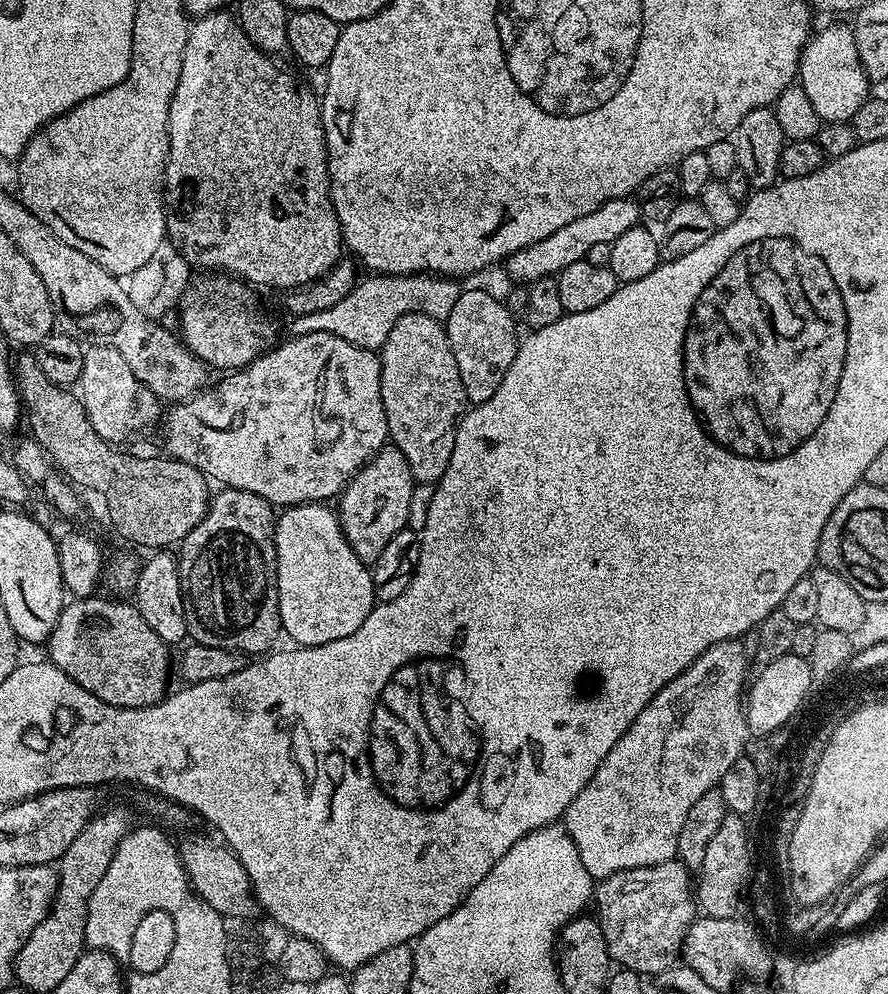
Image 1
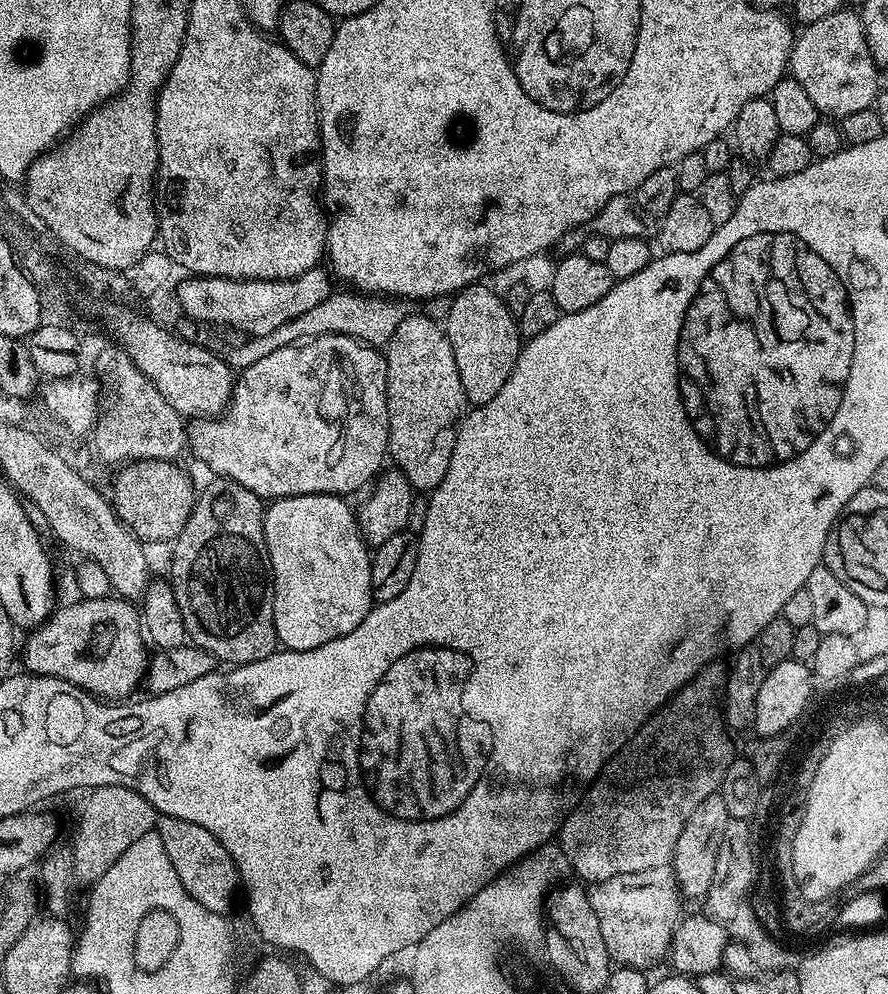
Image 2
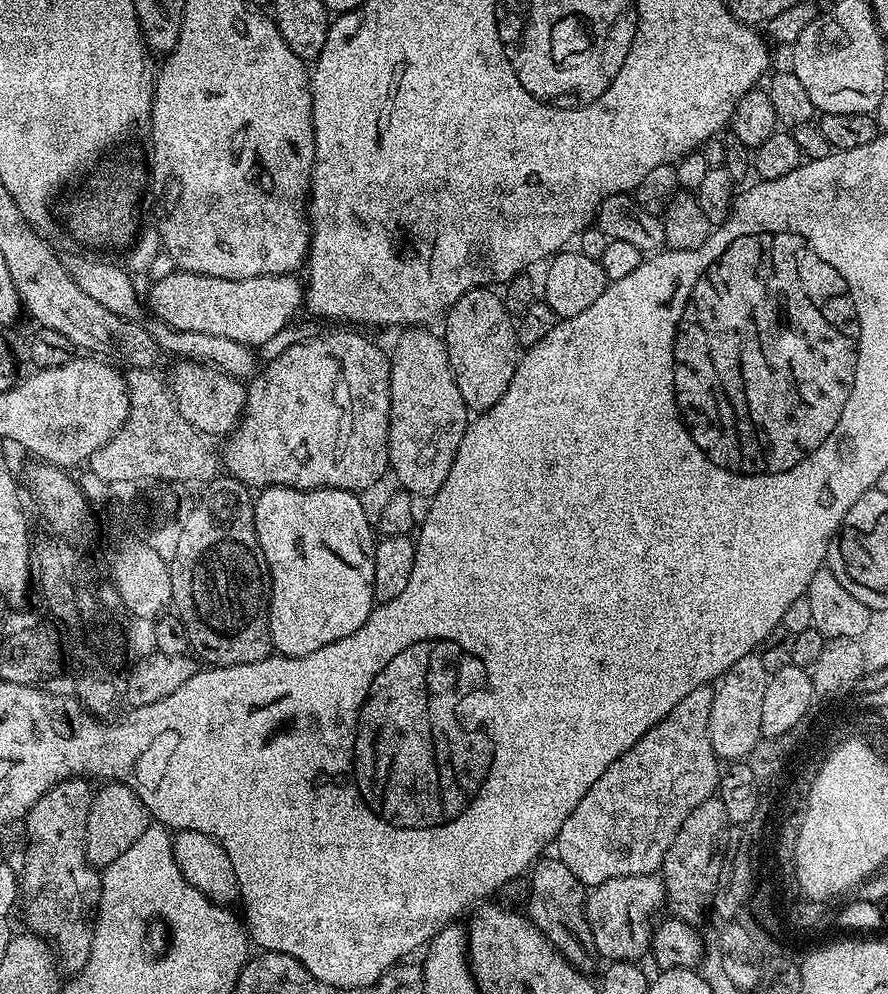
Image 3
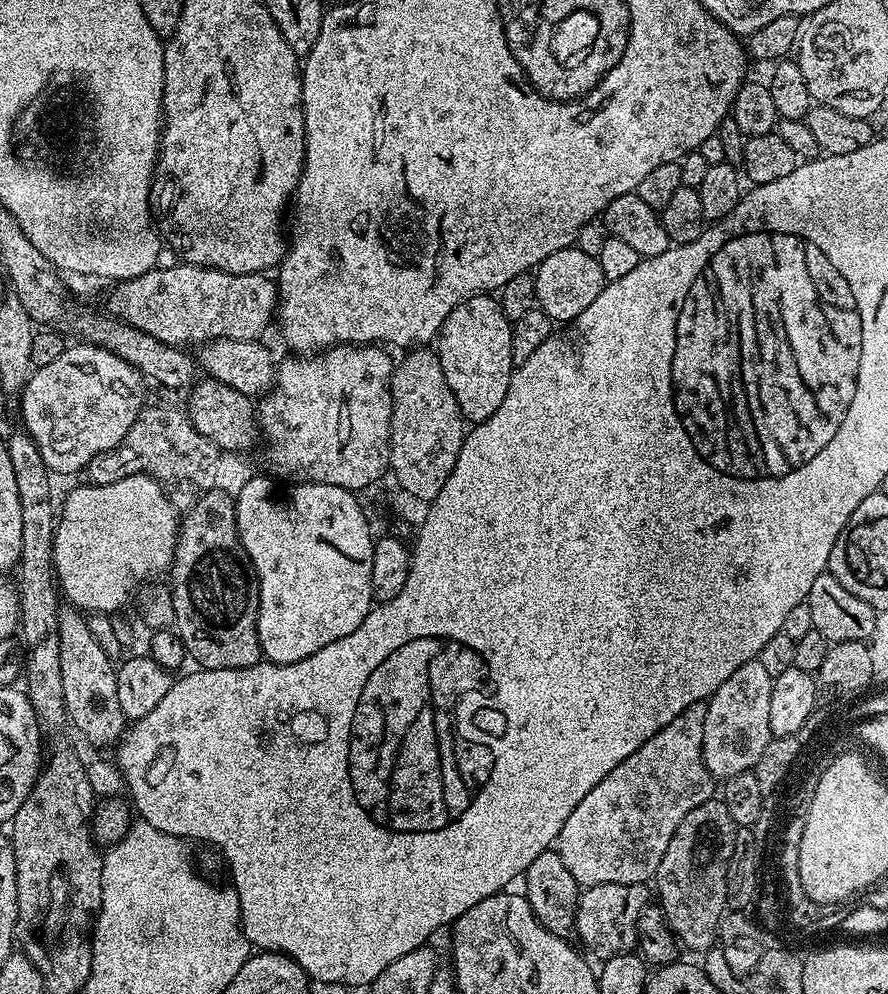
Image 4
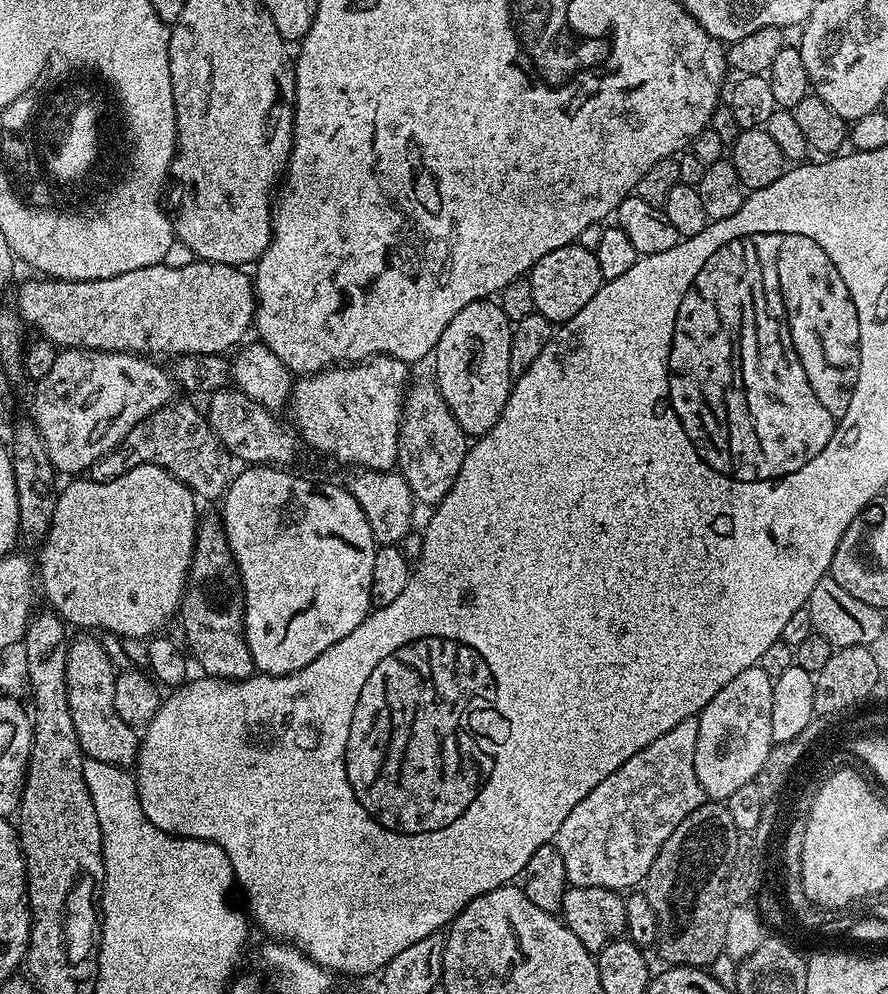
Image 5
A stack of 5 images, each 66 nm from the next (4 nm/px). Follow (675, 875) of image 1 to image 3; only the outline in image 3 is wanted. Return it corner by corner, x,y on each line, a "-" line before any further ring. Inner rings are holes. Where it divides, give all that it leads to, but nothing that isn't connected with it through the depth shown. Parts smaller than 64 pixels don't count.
659,875
651,876
627,876
626,878
610,878
610,882
602,882
595,885
587,893
584,909
590,922
590,934
594,934
594,946
597,957
608,962
636,962
640,955
649,951
652,934
654,931
654,919
652,915
656,912
659,904
665,903
664,882

